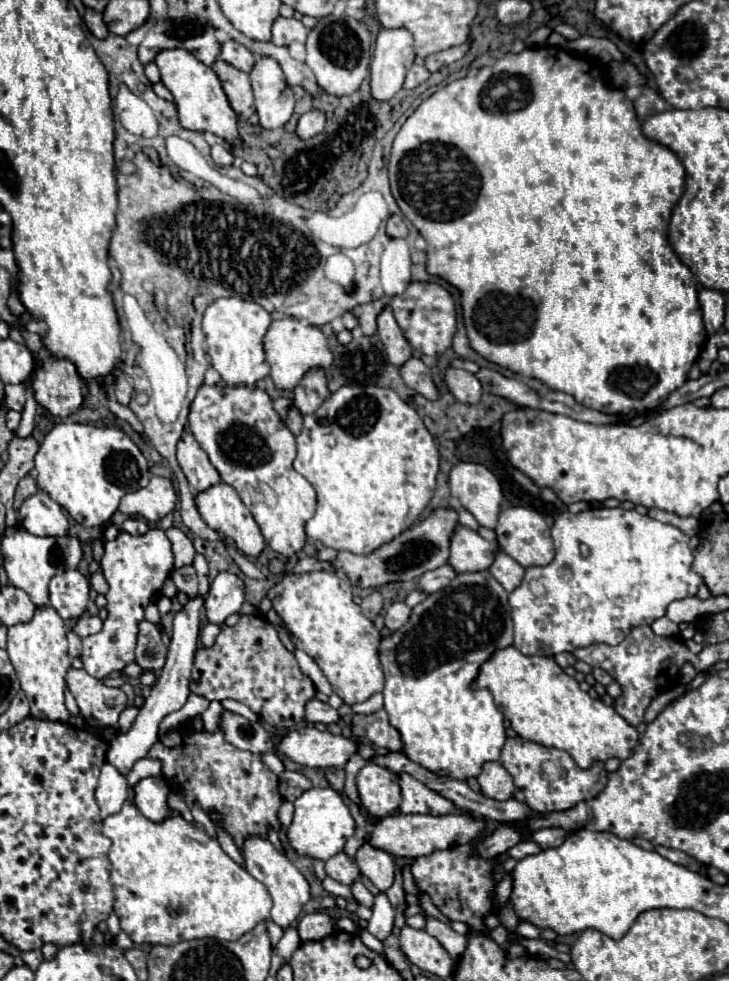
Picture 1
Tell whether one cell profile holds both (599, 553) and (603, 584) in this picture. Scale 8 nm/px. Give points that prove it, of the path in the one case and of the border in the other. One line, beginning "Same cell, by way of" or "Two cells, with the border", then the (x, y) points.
Same cell, by way of (599, 569)

